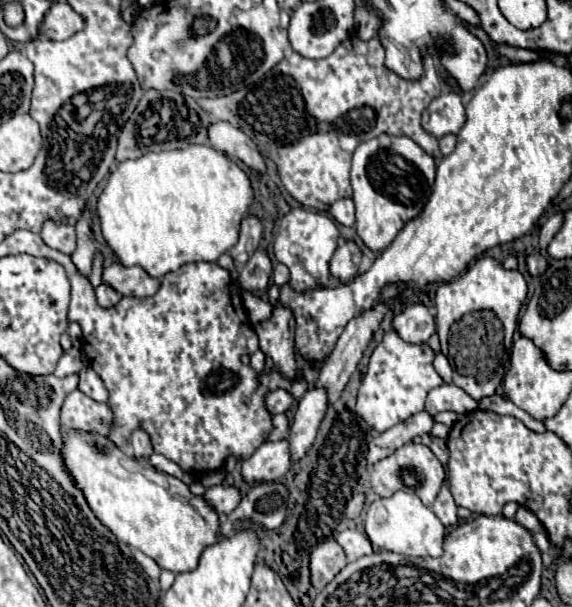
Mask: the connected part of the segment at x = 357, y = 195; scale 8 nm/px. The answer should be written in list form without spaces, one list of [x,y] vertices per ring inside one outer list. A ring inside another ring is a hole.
[[[379,135],[355,149],[351,185],[357,209],[355,231],[371,251],[381,253],[393,243],[405,223],[423,211],[435,185],[435,161],[409,137]]]

